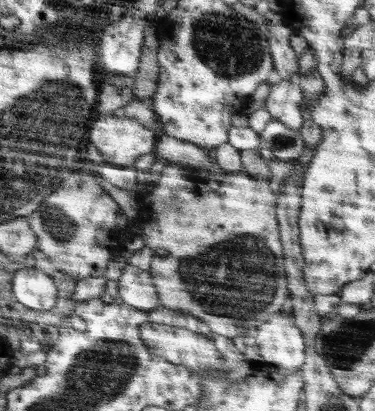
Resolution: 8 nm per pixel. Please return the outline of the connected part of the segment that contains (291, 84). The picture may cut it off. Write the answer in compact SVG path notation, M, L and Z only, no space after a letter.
M283 80L271 87L264 106L272 119L299 130L307 119L303 99L305 95L295 80Z

